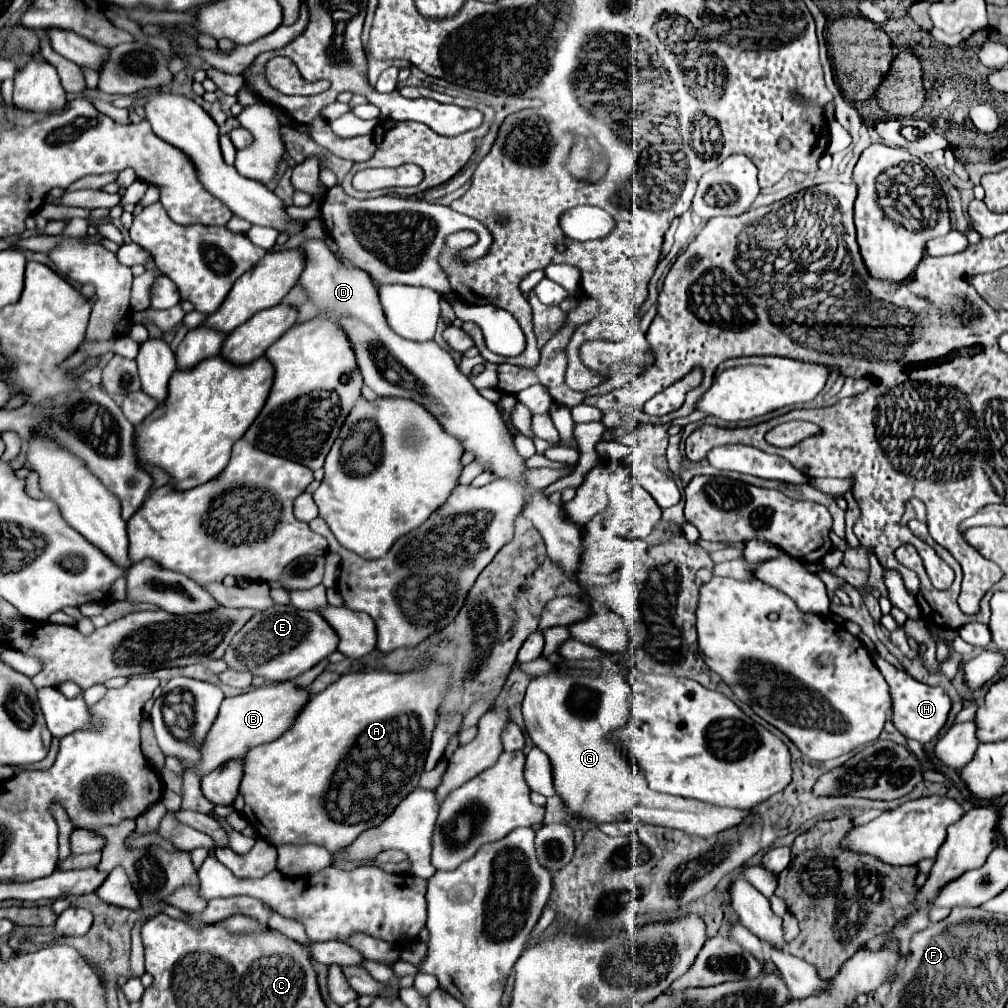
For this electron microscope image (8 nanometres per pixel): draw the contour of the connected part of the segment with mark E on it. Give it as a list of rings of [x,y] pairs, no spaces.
[[[271,606],[257,612],[231,640],[223,660],[231,670],[247,670],[253,676],[263,676],[269,682],[295,680],[299,674],[313,668],[317,662],[337,650],[337,634],[325,624],[319,612],[295,610],[293,606]]]

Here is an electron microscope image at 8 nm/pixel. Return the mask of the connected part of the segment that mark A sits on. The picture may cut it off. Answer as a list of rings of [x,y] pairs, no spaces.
[[[431,664],[431,668],[421,668],[415,672],[407,674],[395,674],[389,670],[371,670],[371,672],[349,672],[343,674],[337,682],[327,686],[323,692],[315,694],[307,706],[301,710],[297,716],[295,724],[277,740],[269,744],[261,744],[257,748],[251,748],[249,754],[245,756],[245,774],[241,780],[241,792],[245,798],[245,808],[243,814],[247,822],[255,828],[255,832],[265,838],[273,846],[281,844],[317,844],[327,848],[329,852],[335,852],[341,846],[349,846],[361,832],[379,826],[391,812],[405,800],[405,796],[417,788],[419,776],[429,752],[431,744],[431,734],[435,730],[437,722],[437,710],[439,704],[443,702],[443,696],[447,694],[447,680],[451,680],[451,668],[443,668],[443,664]]]

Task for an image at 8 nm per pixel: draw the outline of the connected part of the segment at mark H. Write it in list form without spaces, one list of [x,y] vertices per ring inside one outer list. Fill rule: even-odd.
[[[877,658],[875,664],[879,666],[881,674],[885,676],[887,684],[891,688],[891,698],[893,698],[893,714],[891,714],[891,720],[893,720],[895,728],[905,738],[913,738],[919,744],[927,744],[927,742],[935,740],[937,734],[941,732],[941,728],[945,726],[947,718],[949,718],[951,698],[947,696],[947,692],[943,688],[933,688],[933,686],[927,686],[927,684],[917,682],[907,672],[897,670],[889,662],[885,662],[883,658]]]

